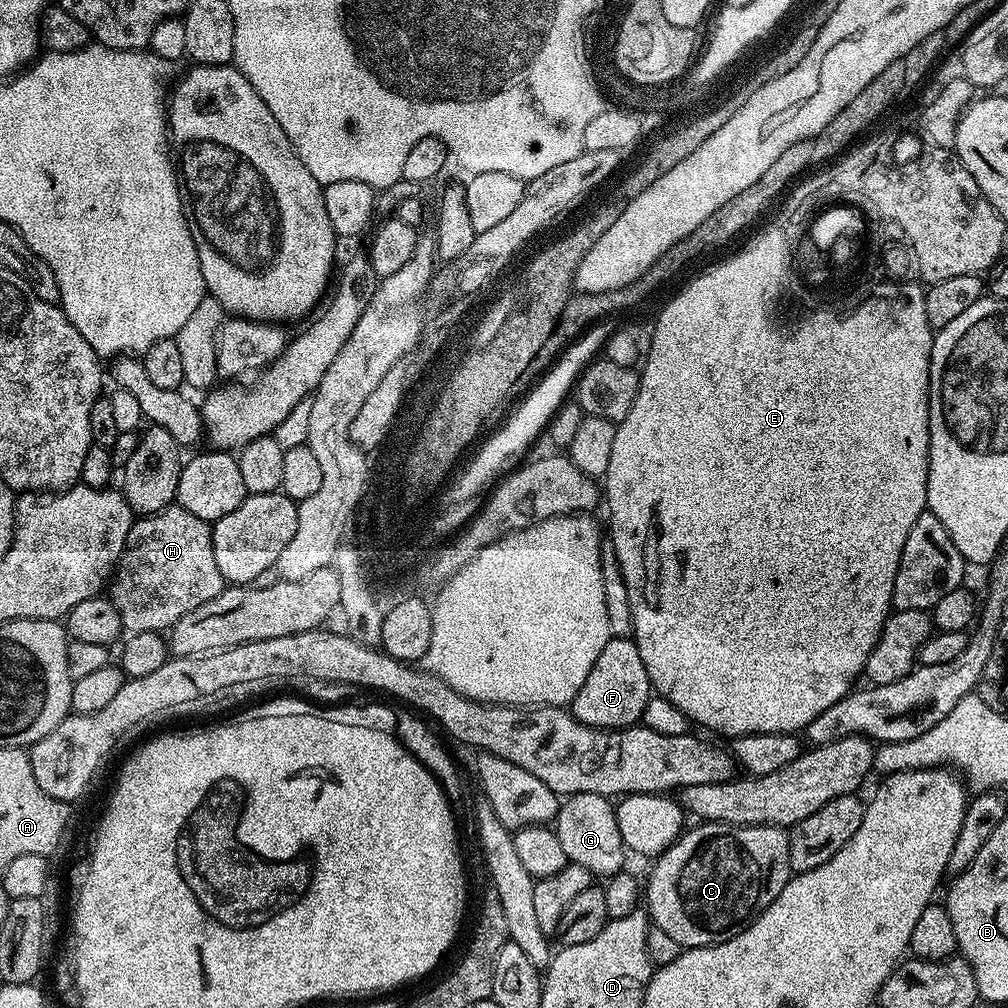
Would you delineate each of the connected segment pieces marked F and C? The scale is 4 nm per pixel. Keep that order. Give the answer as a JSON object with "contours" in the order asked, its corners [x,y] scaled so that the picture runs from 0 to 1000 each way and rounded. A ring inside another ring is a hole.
{"contours":[[[[608,633],[601,637],[601,641],[597,641],[593,657],[585,661],[585,669],[581,669],[581,677],[577,677],[577,685],[573,685],[567,694],[565,705],[572,714],[587,722],[626,722],[638,711],[641,696],[648,689],[647,678],[641,669],[637,649],[633,649],[630,635]]],[[[703,813],[691,816],[691,818],[691,821],[684,820],[674,833],[650,850],[648,857],[651,858],[648,859],[647,866],[643,869],[643,877],[641,873],[637,881],[638,890],[641,892],[641,904],[646,916],[650,920],[661,923],[661,927],[665,927],[665,931],[669,931],[669,935],[673,935],[676,941],[699,940],[705,937],[714,937],[717,933],[723,933],[725,929],[730,929],[737,921],[747,917],[756,907],[756,903],[760,903],[764,899],[764,895],[768,895],[768,891],[772,891],[772,887],[776,887],[776,879],[780,879],[780,875],[788,868],[784,859],[782,827],[777,820],[768,817],[719,817],[716,813]]]]}

